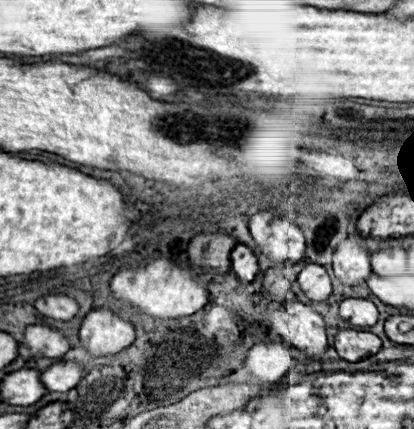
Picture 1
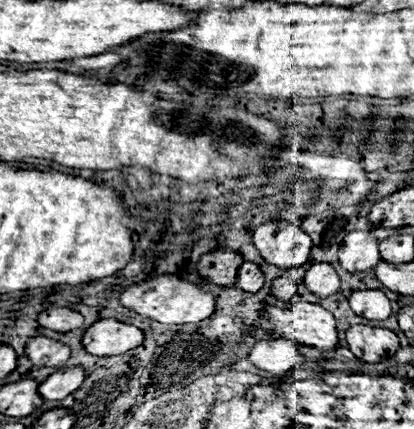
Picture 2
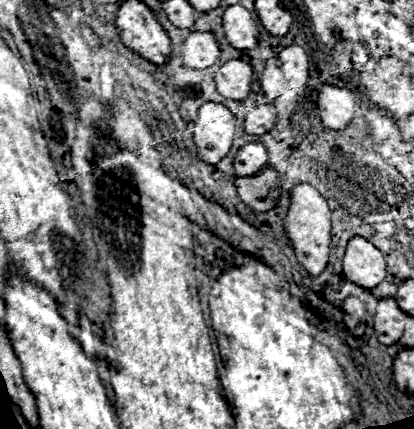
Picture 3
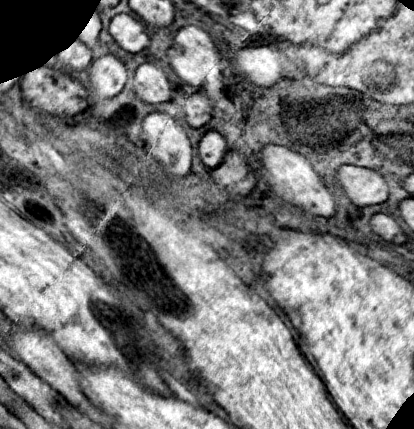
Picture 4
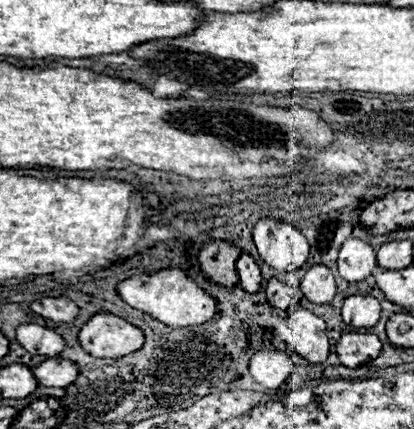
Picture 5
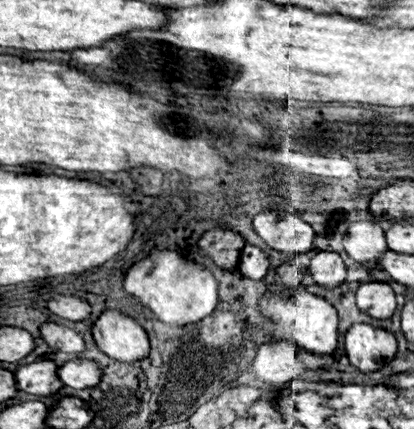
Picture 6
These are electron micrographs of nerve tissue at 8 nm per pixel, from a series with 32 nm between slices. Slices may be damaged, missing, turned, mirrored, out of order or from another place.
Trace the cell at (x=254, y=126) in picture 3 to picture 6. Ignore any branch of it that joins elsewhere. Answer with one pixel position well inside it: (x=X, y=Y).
(x=292, y=275)

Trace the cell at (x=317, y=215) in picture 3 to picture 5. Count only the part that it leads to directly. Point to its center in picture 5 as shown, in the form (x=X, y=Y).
(x=173, y=297)

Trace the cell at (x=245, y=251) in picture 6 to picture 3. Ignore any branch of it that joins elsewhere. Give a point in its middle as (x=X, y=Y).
(x=248, y=159)

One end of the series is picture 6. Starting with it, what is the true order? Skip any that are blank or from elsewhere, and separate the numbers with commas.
6, 2, 1, 5, 4, 3

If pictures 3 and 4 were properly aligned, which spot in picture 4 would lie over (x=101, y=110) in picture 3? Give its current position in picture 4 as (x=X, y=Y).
(x=65, y=180)

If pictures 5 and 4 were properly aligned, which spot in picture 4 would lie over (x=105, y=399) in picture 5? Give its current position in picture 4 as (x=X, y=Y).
(x=398, y=143)

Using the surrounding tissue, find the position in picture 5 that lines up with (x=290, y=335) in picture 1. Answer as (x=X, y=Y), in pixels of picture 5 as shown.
(x=294, y=341)

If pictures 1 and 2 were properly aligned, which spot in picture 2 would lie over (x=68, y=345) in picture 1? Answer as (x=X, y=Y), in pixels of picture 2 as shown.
(x=67, y=354)

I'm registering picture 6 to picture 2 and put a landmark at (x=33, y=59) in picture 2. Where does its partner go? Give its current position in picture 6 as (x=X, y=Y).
(x=39, y=48)

